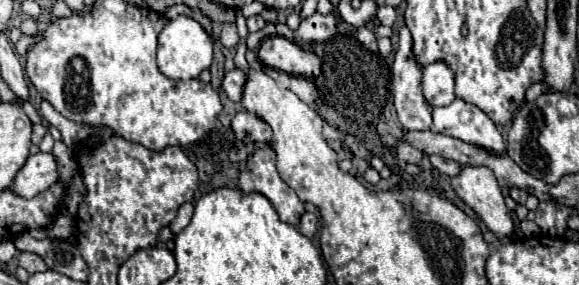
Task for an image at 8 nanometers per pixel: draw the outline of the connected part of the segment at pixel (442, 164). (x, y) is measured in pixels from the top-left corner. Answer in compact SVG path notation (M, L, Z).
M432 155L430 157L430 163L440 171L440 173L446 173L446 175L456 175L456 173L460 173L460 165L456 163L456 161L450 161L450 159L442 159L442 157L438 157L438 155Z

